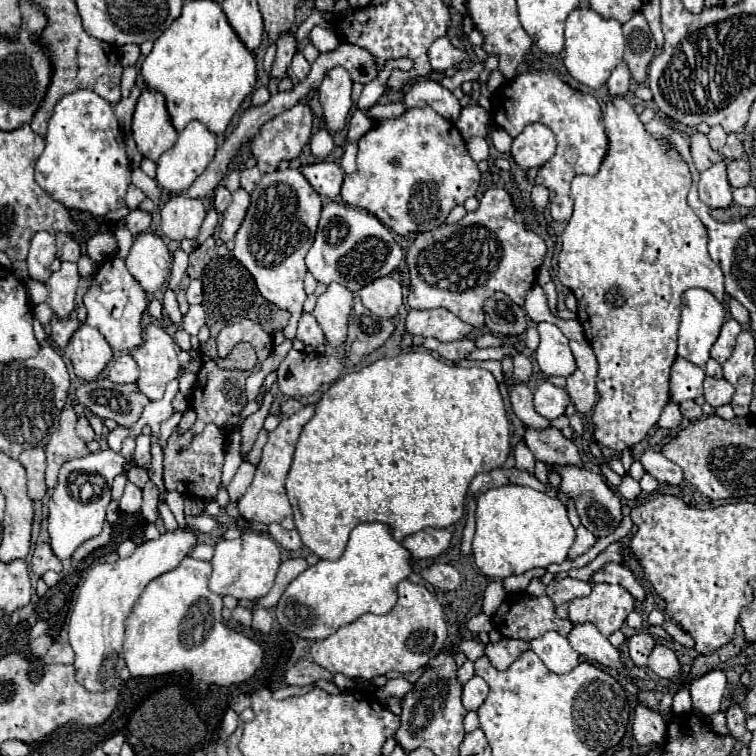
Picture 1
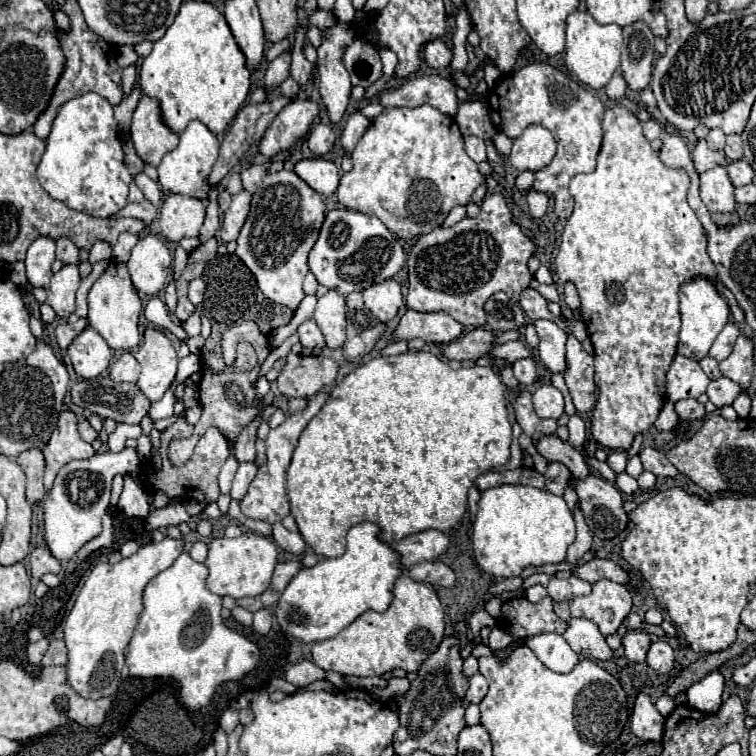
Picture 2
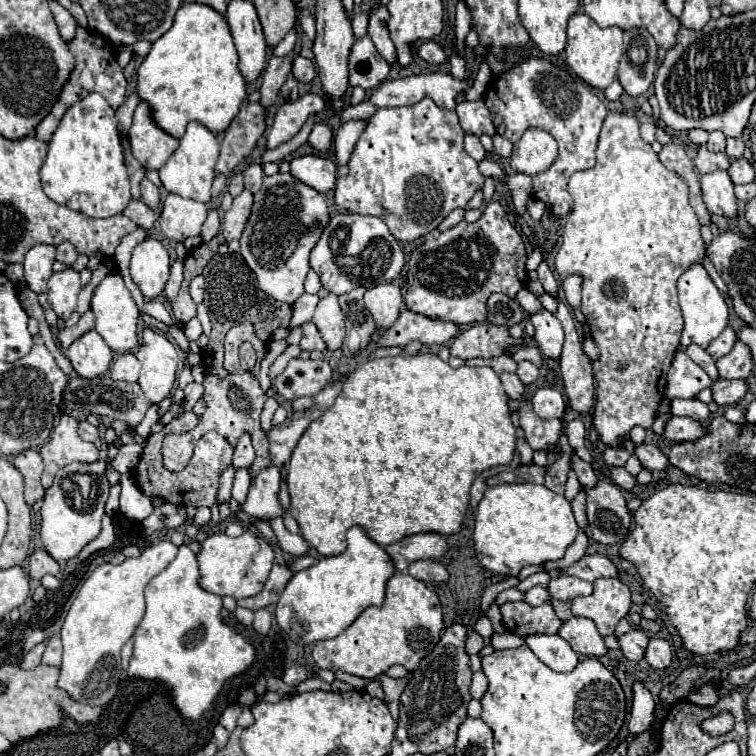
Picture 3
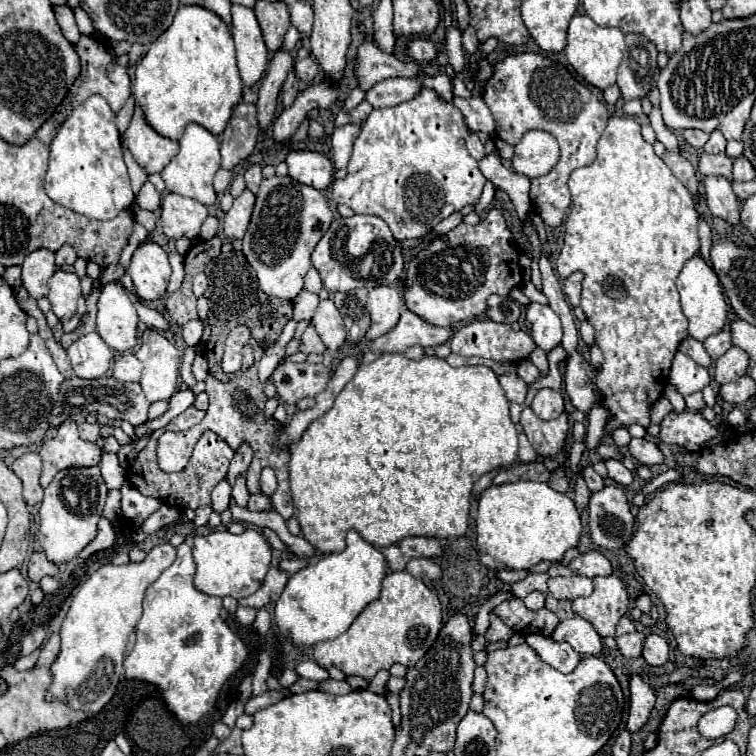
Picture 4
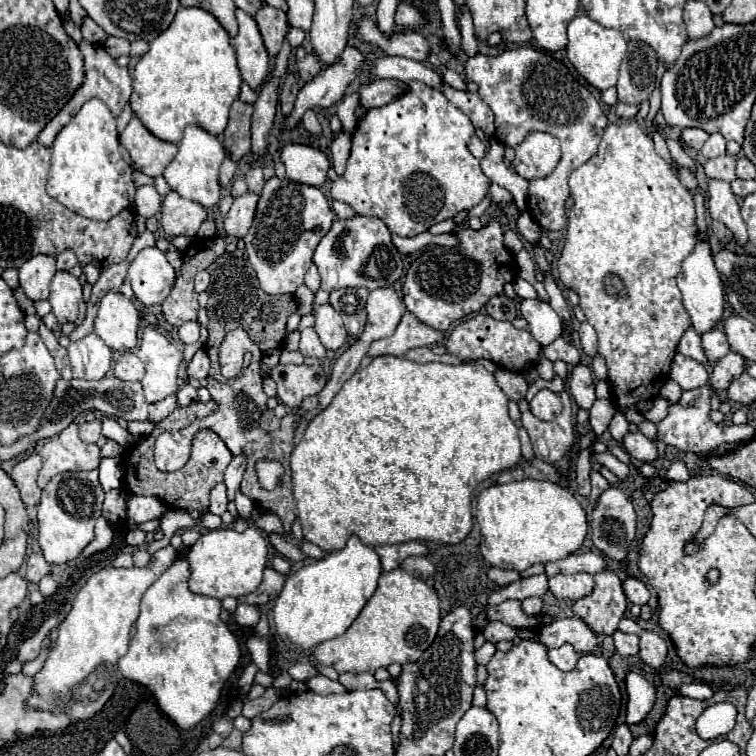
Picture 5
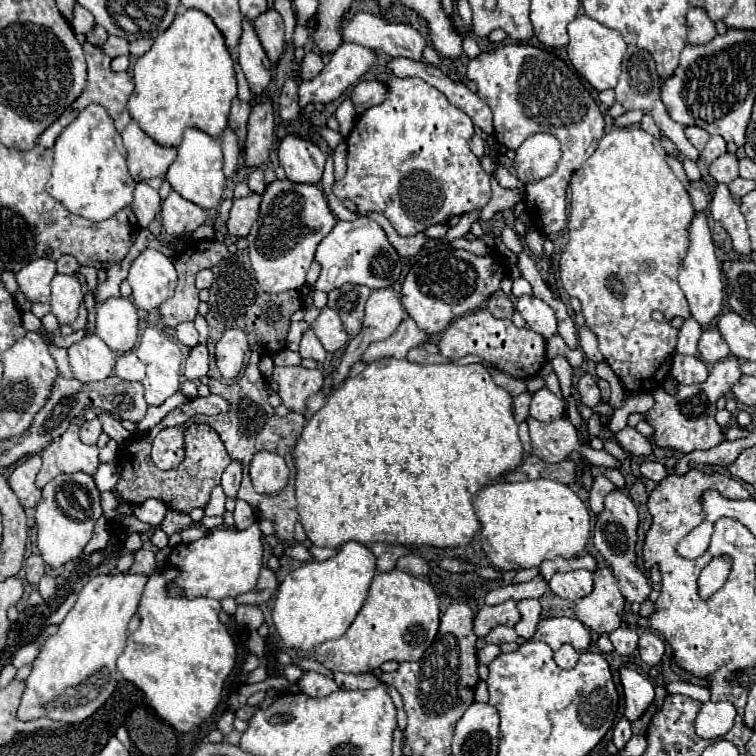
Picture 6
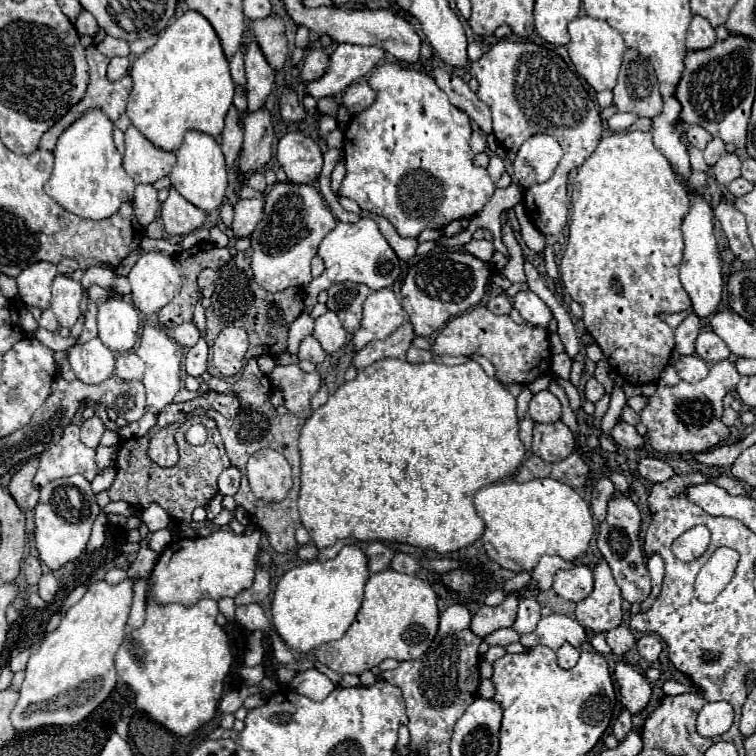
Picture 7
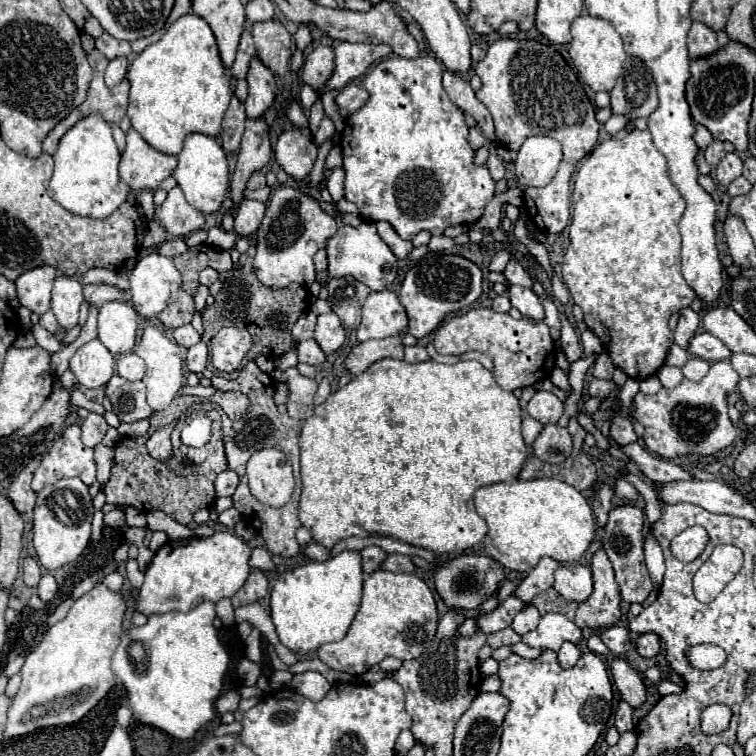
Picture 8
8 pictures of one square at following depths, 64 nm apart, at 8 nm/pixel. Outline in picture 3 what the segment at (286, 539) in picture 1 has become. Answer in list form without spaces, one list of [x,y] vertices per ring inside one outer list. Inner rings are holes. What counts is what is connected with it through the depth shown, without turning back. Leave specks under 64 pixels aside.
[[[270,518],[270,520],[266,520],[266,522],[268,522],[268,524],[272,526],[272,530],[276,532],[278,544],[280,544],[280,548],[282,548],[284,552],[288,552],[288,554],[292,554],[292,556],[304,556],[304,554],[310,552],[308,542],[306,542],[300,534],[288,532],[286,526],[284,526],[284,522],[282,522],[282,518]]]

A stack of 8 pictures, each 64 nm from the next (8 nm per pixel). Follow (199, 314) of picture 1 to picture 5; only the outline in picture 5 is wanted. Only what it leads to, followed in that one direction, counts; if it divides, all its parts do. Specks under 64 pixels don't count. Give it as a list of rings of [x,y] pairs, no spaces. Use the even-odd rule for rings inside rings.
[[[184,322],[178,328],[178,338],[184,344],[194,344],[198,340],[198,322]]]

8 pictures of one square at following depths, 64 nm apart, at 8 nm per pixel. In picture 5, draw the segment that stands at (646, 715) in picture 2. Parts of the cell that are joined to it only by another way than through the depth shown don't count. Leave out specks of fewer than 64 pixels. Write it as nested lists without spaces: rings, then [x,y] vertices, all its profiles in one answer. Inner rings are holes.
[[[628,672],[626,674],[626,694],[628,694],[628,708],[626,708],[626,724],[638,724],[654,706],[654,686],[640,674]]]

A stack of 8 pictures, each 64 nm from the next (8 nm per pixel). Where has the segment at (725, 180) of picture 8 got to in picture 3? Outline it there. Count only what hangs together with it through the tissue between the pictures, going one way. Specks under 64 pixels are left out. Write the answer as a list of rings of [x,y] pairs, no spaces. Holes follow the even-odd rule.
[[[706,146],[698,148],[694,164],[696,164],[696,168],[698,168],[700,174],[708,174],[708,172],[714,172],[714,170],[726,170],[730,166],[726,154],[722,154],[722,152],[710,152],[710,150],[706,150]]]

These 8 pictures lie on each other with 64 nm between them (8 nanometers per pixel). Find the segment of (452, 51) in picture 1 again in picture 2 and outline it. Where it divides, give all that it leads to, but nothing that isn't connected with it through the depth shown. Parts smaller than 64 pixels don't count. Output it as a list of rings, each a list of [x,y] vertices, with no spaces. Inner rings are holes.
[[[432,40],[424,46],[424,60],[432,68],[446,68],[452,60],[452,50],[442,40]]]

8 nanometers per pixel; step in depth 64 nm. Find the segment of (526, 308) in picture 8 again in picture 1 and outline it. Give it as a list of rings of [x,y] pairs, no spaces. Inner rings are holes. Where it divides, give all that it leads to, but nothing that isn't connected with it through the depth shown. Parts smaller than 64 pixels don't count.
[[[540,322],[538,334],[540,334],[540,346],[536,350],[536,360],[540,364],[540,370],[546,376],[568,378],[576,368],[572,352],[568,348],[568,338],[560,332],[558,326],[550,322]]]

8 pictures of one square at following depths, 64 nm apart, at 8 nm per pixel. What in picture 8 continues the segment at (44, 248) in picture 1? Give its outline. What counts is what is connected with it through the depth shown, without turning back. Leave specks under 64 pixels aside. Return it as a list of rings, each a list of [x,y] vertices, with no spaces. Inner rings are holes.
[[[40,266],[24,272],[14,284],[18,292],[18,300],[30,312],[42,316],[50,310],[50,290],[56,278],[56,268]]]

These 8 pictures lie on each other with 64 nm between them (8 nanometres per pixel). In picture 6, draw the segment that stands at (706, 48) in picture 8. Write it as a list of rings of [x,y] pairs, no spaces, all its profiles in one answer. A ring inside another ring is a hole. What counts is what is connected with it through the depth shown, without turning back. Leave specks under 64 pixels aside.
[[[690,8],[688,12],[688,44],[706,44],[716,36],[714,22],[700,8]]]

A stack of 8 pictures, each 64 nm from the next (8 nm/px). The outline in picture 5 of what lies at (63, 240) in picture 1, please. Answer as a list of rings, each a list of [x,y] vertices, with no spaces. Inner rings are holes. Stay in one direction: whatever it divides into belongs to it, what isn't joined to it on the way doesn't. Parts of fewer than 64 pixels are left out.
[[[64,250],[62,254],[58,254],[56,262],[58,262],[58,270],[72,270],[74,266],[78,266],[78,260],[72,250]]]

